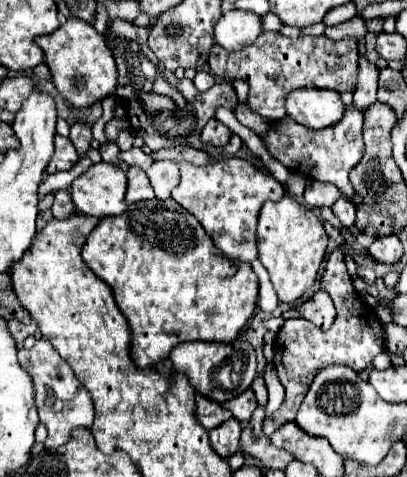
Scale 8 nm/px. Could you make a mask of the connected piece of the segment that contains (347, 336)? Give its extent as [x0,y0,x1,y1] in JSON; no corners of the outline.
[264,247,384,435]

